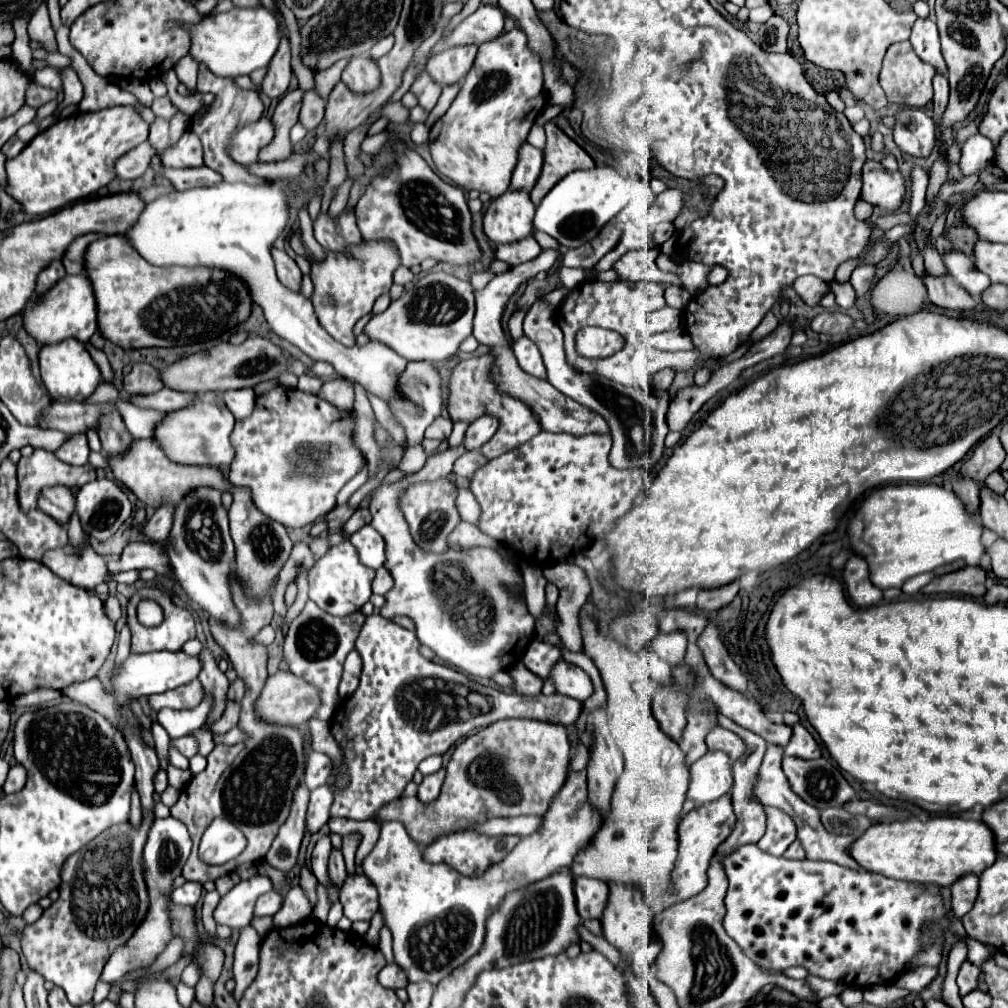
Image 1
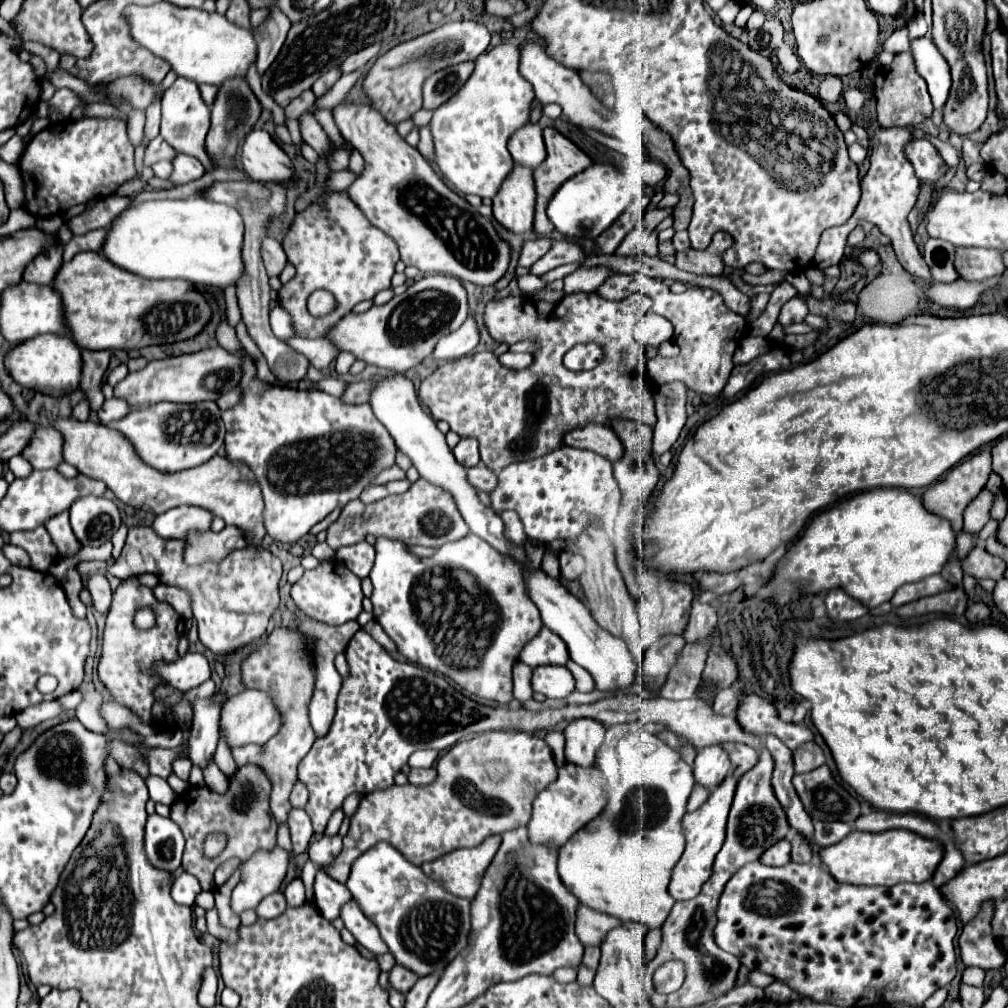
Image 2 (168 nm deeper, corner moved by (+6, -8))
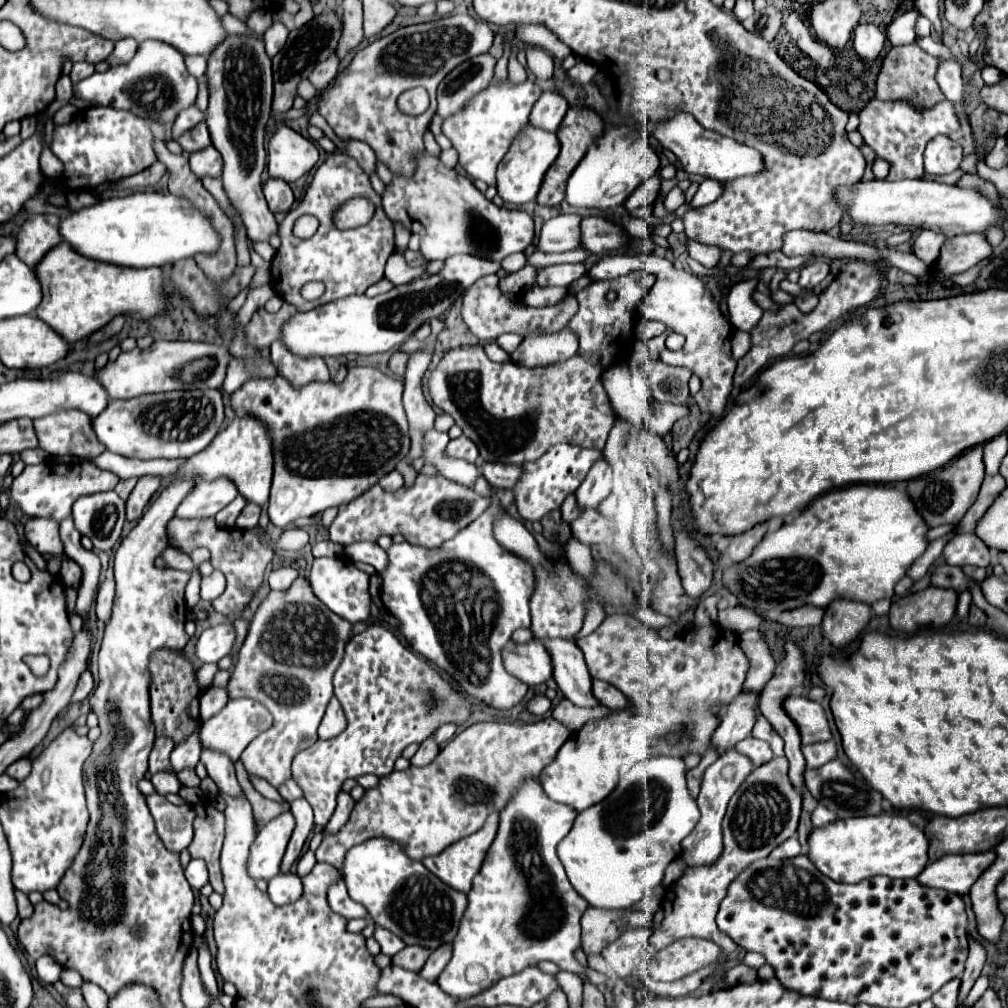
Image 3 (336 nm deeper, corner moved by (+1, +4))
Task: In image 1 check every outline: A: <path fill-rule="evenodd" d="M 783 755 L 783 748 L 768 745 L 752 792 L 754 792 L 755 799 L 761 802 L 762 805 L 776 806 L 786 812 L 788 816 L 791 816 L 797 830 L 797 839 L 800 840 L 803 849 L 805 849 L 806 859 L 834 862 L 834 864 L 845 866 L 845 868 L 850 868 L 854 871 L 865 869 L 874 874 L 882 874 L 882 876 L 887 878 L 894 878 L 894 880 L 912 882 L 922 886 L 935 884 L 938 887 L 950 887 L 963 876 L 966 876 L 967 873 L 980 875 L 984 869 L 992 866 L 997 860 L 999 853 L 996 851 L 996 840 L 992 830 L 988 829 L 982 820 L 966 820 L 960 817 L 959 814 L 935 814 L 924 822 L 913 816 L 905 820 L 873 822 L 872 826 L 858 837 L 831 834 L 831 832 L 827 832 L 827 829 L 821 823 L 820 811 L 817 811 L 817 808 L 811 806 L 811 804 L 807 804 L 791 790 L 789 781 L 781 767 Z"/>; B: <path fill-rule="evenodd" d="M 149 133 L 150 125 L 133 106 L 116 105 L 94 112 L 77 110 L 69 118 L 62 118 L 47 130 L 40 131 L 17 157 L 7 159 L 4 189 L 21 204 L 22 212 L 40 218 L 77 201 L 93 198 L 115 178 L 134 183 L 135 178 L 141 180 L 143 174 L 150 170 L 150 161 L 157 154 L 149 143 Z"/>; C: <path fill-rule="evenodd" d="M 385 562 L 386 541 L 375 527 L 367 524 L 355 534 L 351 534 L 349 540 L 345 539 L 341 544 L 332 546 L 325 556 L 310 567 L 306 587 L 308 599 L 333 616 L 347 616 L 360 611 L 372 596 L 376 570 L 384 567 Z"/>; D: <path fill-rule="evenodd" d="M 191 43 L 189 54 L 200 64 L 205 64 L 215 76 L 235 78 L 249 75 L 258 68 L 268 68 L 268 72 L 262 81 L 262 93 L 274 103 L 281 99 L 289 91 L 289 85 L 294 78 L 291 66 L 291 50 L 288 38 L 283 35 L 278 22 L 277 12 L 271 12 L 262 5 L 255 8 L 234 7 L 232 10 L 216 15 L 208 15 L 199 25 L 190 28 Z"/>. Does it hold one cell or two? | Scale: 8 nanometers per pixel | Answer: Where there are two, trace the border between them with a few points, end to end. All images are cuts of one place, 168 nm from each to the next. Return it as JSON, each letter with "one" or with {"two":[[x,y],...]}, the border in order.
{"A":{"two":[[856,837],[850,845],[849,852],[862,868]]},"B":{"two":[[147,140],[132,147],[114,163],[113,171],[116,177]]},"C":{"two":[[350,540],[358,552],[360,561],[375,571]]},"D":{"two":[[282,34],[277,51],[270,59],[268,67]]}}

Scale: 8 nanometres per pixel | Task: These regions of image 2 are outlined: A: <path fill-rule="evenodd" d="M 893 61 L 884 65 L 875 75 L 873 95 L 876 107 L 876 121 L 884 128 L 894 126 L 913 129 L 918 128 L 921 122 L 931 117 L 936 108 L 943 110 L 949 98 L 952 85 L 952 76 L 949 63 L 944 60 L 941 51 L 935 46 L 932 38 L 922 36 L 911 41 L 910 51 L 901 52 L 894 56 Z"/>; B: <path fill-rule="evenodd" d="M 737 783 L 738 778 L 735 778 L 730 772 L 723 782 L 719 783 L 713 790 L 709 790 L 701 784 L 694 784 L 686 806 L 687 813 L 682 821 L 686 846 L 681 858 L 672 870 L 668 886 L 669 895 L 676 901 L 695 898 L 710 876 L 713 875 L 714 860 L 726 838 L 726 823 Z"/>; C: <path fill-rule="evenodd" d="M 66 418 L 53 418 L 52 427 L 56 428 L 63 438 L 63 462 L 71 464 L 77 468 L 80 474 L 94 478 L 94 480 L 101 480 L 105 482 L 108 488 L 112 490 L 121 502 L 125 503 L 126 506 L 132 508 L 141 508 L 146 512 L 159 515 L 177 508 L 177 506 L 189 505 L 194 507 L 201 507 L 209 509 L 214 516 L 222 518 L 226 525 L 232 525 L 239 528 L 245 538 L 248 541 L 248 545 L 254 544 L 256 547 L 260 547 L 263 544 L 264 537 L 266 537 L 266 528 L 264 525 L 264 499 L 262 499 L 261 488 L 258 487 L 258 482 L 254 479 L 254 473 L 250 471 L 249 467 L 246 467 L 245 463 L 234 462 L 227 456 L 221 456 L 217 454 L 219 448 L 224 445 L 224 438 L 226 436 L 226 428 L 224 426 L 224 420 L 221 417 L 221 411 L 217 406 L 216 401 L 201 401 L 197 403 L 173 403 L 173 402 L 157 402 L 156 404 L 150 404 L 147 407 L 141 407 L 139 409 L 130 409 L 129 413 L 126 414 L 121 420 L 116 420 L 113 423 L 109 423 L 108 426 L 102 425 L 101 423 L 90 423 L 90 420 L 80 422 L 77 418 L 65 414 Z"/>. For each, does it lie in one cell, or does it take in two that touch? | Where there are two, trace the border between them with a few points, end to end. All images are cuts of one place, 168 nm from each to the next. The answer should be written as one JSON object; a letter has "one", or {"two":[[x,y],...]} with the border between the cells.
{"A":{"two":[[910,50],[916,71],[926,84],[929,98],[934,108]]},"B":{"two":[[710,790],[705,801],[696,809],[687,813]]},"C":{"two":[[107,426],[116,429],[132,445],[144,463],[163,472],[193,467],[217,454]]}}

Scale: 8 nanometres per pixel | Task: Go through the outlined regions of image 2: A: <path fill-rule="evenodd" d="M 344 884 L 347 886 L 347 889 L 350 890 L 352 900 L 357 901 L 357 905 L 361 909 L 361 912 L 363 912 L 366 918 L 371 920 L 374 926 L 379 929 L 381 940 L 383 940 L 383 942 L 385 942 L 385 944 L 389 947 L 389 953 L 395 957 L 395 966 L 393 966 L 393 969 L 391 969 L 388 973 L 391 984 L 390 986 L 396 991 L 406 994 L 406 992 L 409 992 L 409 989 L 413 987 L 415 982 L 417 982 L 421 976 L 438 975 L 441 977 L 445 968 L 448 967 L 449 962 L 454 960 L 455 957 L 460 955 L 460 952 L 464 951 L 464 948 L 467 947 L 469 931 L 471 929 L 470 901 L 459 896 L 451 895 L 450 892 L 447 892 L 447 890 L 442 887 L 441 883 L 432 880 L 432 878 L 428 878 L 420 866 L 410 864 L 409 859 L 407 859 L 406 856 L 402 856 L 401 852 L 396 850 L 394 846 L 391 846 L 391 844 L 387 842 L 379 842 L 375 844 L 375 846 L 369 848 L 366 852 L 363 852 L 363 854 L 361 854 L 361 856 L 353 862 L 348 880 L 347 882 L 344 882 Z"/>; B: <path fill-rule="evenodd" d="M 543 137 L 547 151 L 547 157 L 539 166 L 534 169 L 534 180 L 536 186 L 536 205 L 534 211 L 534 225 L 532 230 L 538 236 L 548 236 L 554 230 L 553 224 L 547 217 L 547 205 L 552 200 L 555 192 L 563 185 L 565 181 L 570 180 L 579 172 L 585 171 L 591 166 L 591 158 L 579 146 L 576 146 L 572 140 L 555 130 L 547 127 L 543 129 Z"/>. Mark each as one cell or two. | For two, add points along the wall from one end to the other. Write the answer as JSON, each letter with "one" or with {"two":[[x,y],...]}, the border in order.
{"A":{"two":[[396,963],[401,963],[419,977]]},"B":"one"}

